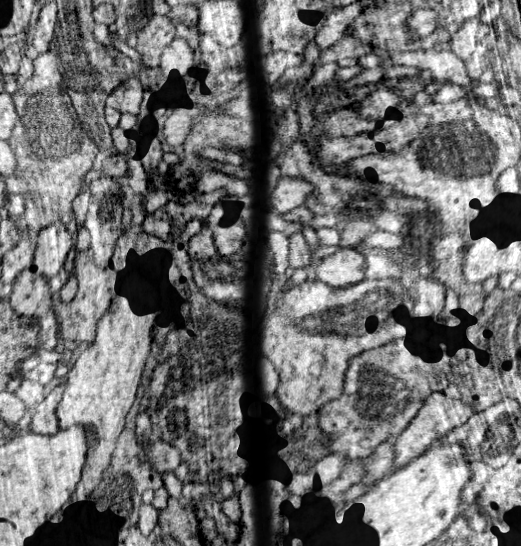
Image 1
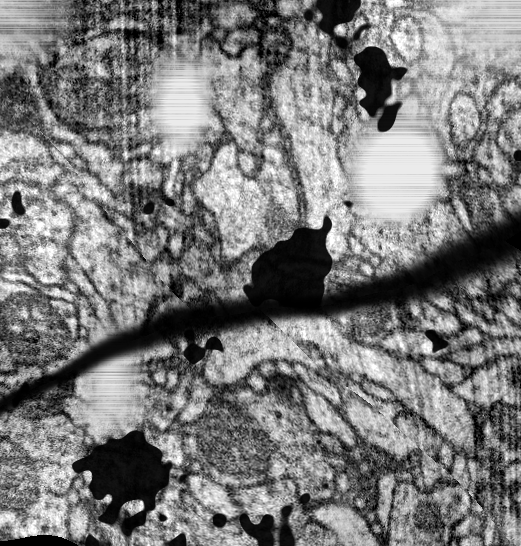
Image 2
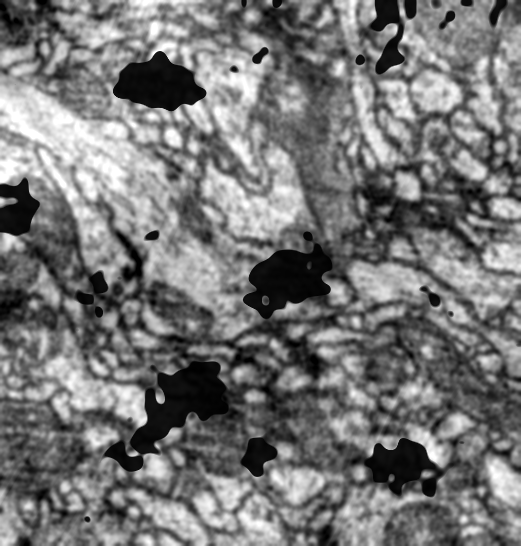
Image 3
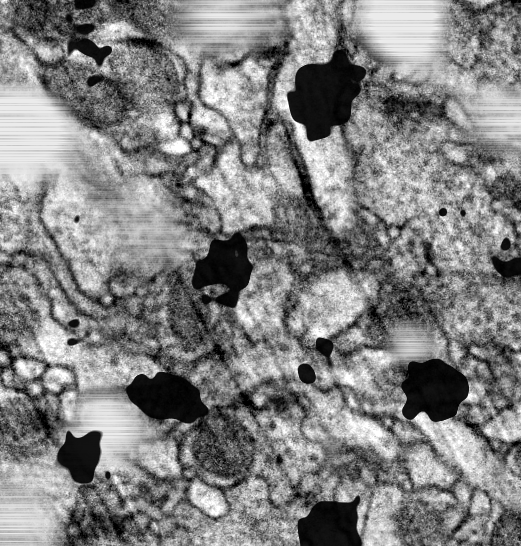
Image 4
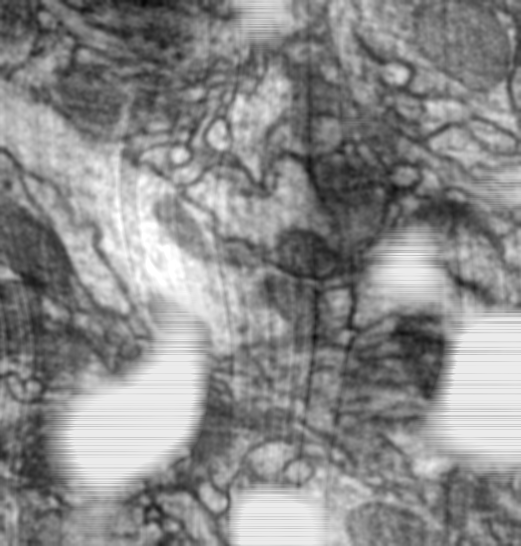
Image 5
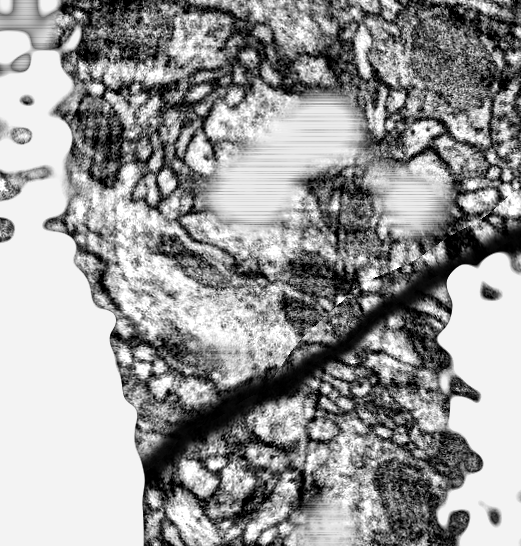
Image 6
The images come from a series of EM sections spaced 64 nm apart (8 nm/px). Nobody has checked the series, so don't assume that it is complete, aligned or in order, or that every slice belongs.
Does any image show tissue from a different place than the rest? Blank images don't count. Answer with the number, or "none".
1

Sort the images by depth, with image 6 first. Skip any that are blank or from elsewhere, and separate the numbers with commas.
6, 5, 3, 4, 2

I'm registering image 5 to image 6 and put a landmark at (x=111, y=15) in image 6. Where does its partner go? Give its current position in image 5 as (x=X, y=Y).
(x=110, y=3)

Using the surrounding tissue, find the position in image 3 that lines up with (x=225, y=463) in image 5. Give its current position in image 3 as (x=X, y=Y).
(x=232, y=480)

